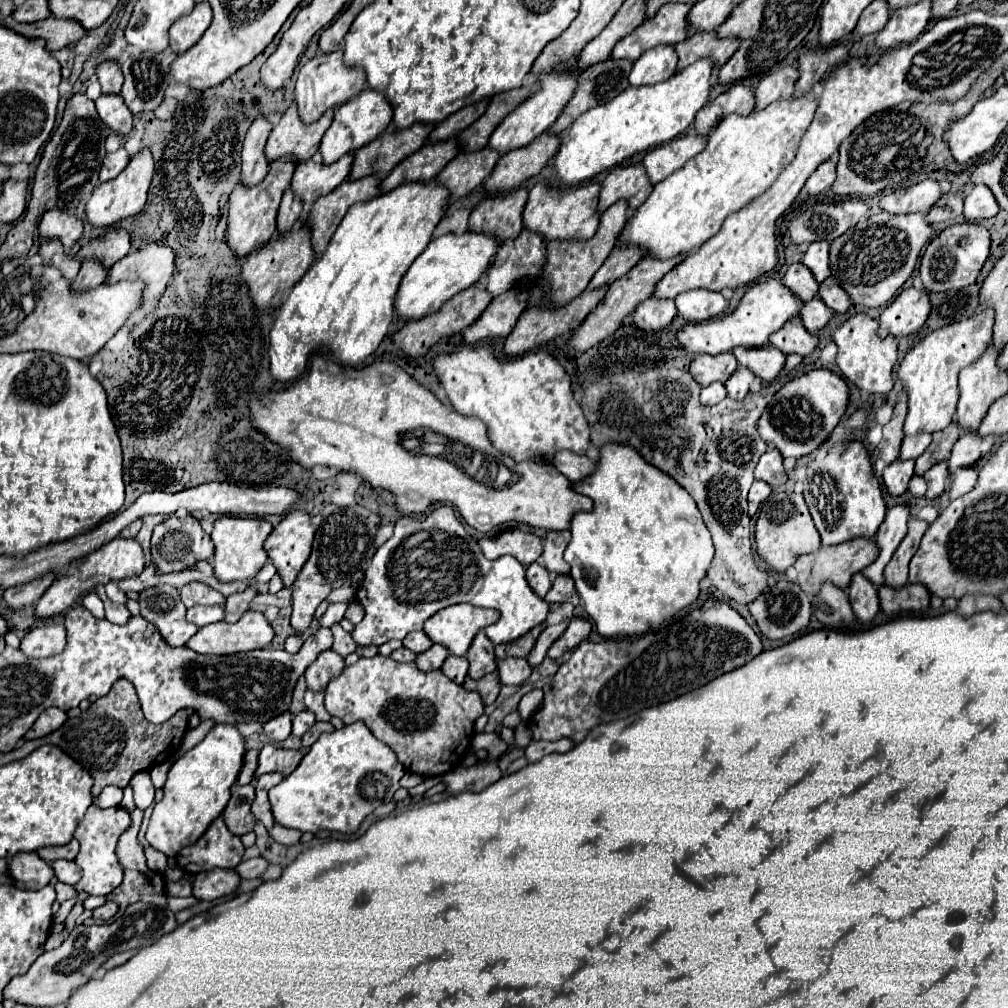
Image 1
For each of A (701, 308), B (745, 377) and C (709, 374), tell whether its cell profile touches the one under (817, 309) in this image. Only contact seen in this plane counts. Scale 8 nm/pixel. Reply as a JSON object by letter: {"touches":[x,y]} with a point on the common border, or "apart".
{"A":"apart","B":"apart","C":"apart"}

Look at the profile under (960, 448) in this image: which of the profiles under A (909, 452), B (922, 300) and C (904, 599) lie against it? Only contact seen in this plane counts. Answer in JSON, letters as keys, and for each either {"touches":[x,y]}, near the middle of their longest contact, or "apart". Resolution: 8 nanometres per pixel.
{"A":"apart","B":"apart","C":"apart"}

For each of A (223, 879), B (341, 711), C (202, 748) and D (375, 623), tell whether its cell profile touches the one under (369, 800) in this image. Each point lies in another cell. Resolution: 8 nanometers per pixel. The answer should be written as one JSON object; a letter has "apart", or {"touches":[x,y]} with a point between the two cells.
{"A":"apart","B":{"touches":[380,741]},"C":"apart","D":"apart"}

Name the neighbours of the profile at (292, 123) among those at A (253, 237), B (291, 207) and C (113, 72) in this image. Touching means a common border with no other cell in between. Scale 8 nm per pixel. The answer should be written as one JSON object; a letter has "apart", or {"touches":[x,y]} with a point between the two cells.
{"A":{"touches":[284,156]},"B":"apart","C":"apart"}

